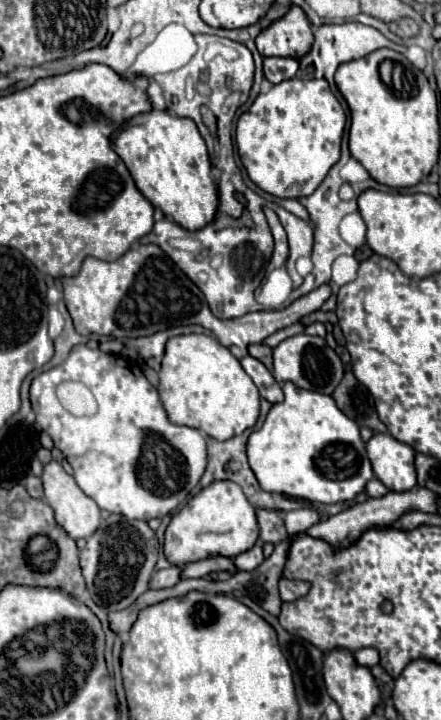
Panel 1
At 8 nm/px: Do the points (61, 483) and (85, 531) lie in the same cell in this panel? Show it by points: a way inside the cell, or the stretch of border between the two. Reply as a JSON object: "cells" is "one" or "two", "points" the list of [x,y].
{"cells":"one","points":[[85,530]]}

